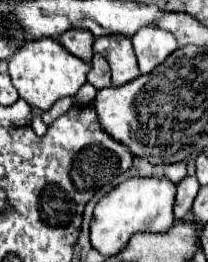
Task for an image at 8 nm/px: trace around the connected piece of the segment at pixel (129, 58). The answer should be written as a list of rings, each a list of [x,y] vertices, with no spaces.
[[[104,35],[94,41],[94,51],[100,53],[112,69],[112,85],[124,85],[140,75],[134,47],[126,35]]]

